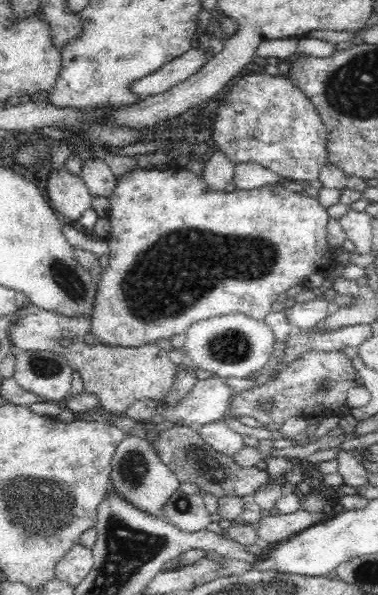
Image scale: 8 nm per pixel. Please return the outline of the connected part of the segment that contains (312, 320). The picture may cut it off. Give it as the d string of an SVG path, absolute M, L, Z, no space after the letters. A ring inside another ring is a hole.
M324 292L320 293L312 301L296 303L284 310L292 331L308 331L326 320L329 302L324 299L323 294Z

